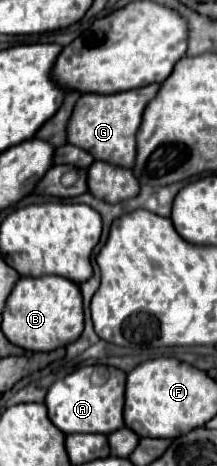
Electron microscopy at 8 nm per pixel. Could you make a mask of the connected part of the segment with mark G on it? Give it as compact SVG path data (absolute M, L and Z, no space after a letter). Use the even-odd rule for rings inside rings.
M153 83L141 89L121 91L113 95L85 93L75 105L75 111L69 121L69 143L89 151L95 159L107 161L119 167L133 167L137 157L137 131L141 127L143 111L155 99L161 85Z

